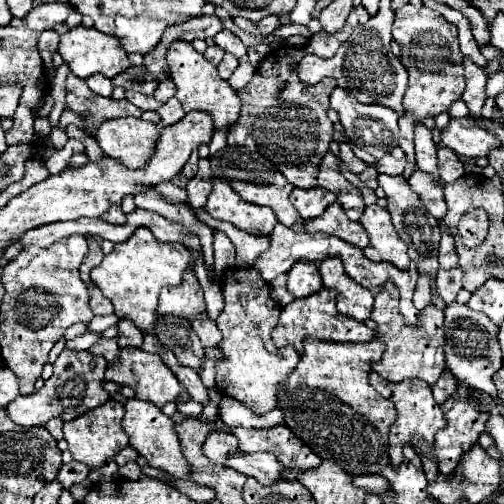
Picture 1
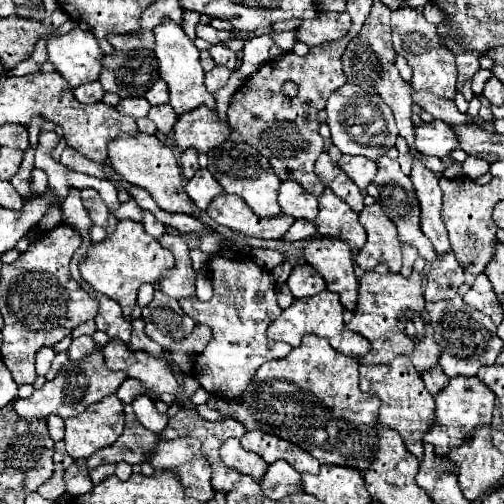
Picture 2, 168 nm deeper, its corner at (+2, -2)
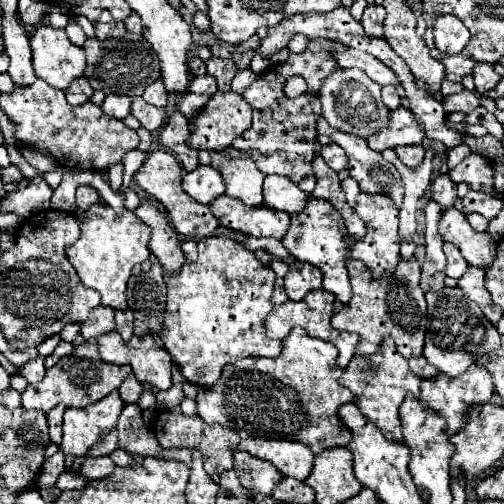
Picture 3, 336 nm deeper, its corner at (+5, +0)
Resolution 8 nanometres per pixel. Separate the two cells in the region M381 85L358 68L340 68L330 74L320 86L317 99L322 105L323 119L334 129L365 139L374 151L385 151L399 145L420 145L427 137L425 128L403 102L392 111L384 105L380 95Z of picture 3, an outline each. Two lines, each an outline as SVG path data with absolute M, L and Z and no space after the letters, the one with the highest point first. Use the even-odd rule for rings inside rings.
M340 68L330 74L320 86L317 99L322 105L323 119L334 129L365 139L389 125L391 110L380 95L381 85L358 68Z
M403 102L400 107L390 112L389 125L381 128L372 137L367 137L368 146L374 151L385 151L388 148L396 148L399 145L420 145L427 137L425 128L416 120L414 113Z

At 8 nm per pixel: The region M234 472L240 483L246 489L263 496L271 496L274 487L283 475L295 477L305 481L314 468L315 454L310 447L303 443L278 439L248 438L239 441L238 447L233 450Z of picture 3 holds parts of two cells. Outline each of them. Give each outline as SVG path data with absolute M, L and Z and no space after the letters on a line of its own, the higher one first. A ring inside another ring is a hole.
M248 438L239 441L237 449L269 461L278 472L305 481L314 468L315 454L303 443L278 439Z
M235 448L233 459L233 470L242 486L253 492L262 493L263 496L271 496L276 484L283 479L283 473L278 472L269 461L258 459L246 451Z

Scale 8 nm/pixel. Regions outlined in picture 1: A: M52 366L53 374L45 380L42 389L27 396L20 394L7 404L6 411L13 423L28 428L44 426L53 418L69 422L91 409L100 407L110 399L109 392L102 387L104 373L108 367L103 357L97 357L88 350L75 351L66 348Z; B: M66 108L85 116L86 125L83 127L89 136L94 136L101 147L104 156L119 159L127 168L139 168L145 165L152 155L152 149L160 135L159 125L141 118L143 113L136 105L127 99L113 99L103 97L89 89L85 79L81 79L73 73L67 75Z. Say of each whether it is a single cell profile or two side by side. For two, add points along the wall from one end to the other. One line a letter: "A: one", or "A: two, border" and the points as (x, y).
A: one
B: two, border (140, 118), (135, 116), (106, 118), (96, 127), (94, 135)

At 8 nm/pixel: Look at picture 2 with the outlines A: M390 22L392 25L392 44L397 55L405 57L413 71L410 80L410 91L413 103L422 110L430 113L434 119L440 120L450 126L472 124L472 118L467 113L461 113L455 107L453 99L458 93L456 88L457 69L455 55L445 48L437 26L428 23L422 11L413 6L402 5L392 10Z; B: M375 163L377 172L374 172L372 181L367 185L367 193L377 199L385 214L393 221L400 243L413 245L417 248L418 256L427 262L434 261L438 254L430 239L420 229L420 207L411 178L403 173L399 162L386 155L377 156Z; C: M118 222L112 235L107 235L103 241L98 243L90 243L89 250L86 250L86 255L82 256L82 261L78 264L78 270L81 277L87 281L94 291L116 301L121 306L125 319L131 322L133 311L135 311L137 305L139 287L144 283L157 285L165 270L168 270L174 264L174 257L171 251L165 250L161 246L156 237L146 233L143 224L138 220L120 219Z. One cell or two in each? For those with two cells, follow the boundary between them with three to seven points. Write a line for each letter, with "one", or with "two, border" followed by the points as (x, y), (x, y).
A: two, border (412, 88), (428, 90), (438, 96), (452, 100)
B: one
C: one

